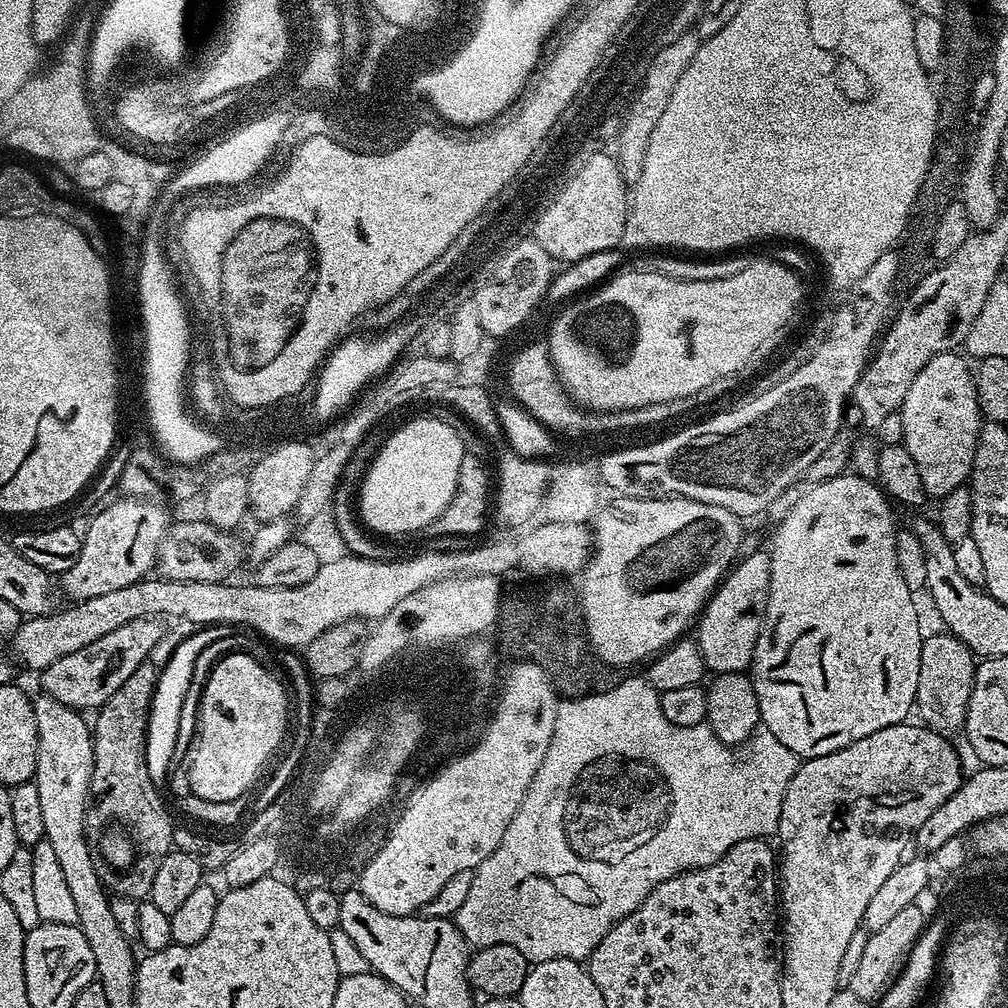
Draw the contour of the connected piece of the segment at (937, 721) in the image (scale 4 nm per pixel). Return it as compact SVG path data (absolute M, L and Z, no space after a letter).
M940 630L937 636L923 637L920 645L920 669L915 707L920 708L919 719L929 728L941 734L963 729L966 710L970 702L970 690L974 686L977 661L972 652L957 636Z

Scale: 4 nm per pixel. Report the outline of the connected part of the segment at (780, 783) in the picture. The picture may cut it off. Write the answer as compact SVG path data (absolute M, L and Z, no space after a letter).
M625 678L617 688L606 694L584 696L580 700L565 699L556 710L554 734L550 738L546 758L542 758L542 766L538 766L538 774L534 774L522 798L518 814L514 814L494 854L490 854L490 858L482 861L480 867L472 872L470 894L466 897L462 910L458 910L454 917L456 929L464 935L469 945L476 948L495 944L514 946L514 950L522 950L524 957L532 964L558 958L587 961L588 955L596 949L598 942L602 942L612 925L638 910L638 906L650 894L650 890L654 890L654 886L674 878L679 872L705 868L718 862L718 858L722 858L738 842L775 837L780 830L780 811L786 786L790 778L794 778L801 763L801 757L782 746L782 742L778 742L778 738L774 738L774 734L770 734L770 730L763 726L758 726L744 743L735 746L721 742L707 723L698 726L674 726L674 722L669 722L666 714L662 714L660 693L644 678Z

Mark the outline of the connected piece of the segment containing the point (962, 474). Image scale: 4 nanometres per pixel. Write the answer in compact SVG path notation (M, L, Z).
M953 350L938 354L938 358L930 358L922 370L918 370L918 378L914 378L906 398L902 402L899 414L904 427L903 446L910 450L910 458L914 458L914 466L918 466L918 475L922 477L922 486L930 498L939 498L950 494L950 490L958 490L969 483L974 462L974 450L978 442L982 417L973 369L968 368L969 361L959 351Z

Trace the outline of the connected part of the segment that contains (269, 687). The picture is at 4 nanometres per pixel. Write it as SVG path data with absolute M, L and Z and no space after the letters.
M244 652L224 656L212 668L204 693L200 696L200 717L196 720L196 737L188 752L186 769L189 774L191 795L216 803L239 801L243 792L260 776L260 767L271 758L288 728L290 696L284 688L255 660Z

